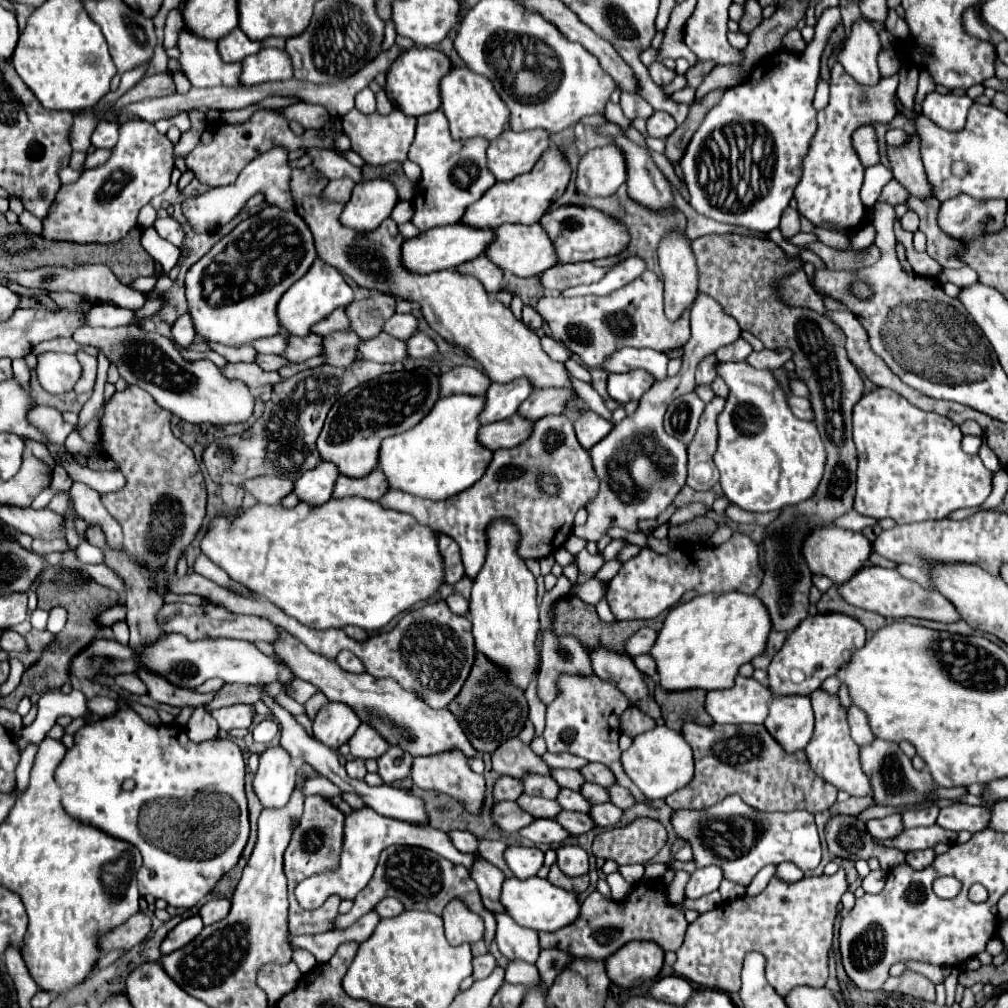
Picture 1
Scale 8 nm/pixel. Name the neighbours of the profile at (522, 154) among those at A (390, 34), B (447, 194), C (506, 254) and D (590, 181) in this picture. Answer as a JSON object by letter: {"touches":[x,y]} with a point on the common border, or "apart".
{"A":"apart","B":{"touches":[487,164]},"C":"apart","D":"apart"}

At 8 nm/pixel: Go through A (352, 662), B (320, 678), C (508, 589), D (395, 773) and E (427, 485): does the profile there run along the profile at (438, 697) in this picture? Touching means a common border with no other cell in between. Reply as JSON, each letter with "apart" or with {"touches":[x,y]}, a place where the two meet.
{"A":{"touches":[355,655]},"B":{"touches":[406,690]},"C":{"touches":[471,632]},"D":"apart","E":"apart"}

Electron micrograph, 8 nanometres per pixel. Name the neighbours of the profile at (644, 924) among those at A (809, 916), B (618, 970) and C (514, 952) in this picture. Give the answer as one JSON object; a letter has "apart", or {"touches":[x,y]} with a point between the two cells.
{"A":{"touches":[683,938]},"B":{"touches":[637,940]},"C":{"touches":[538,940]}}

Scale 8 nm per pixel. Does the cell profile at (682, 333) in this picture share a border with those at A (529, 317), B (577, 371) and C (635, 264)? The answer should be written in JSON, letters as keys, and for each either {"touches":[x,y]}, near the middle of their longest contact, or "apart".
{"A":{"touches":[538,312]},"B":{"touches":[580,362]},"C":{"touches":[606,293]}}

